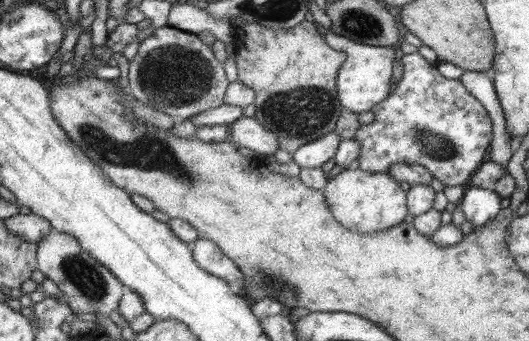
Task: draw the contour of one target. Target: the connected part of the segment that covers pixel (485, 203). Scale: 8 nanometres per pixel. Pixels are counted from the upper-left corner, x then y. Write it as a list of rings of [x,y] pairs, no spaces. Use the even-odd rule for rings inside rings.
[[[471,187],[463,192],[460,208],[464,212],[465,220],[474,224],[475,228],[482,227],[486,223],[498,217],[502,197],[499,193],[486,188]]]

